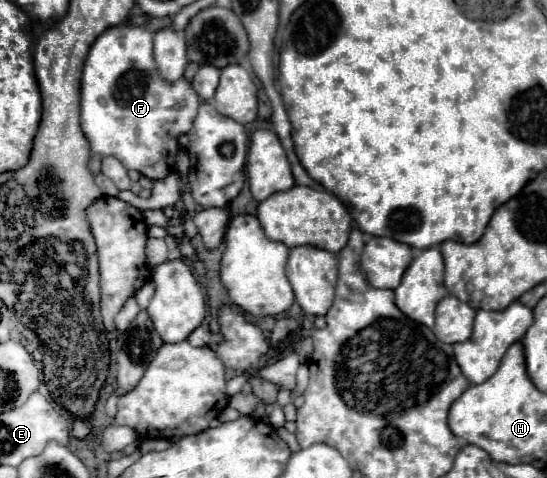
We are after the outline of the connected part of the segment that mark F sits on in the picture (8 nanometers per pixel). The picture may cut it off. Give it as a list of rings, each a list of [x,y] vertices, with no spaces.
[[[112,27],[92,45],[82,75],[80,125],[98,157],[118,157],[126,169],[162,179],[174,169],[178,135],[192,127],[200,99],[186,79],[174,85],[160,79],[152,59],[152,33],[144,27]]]

